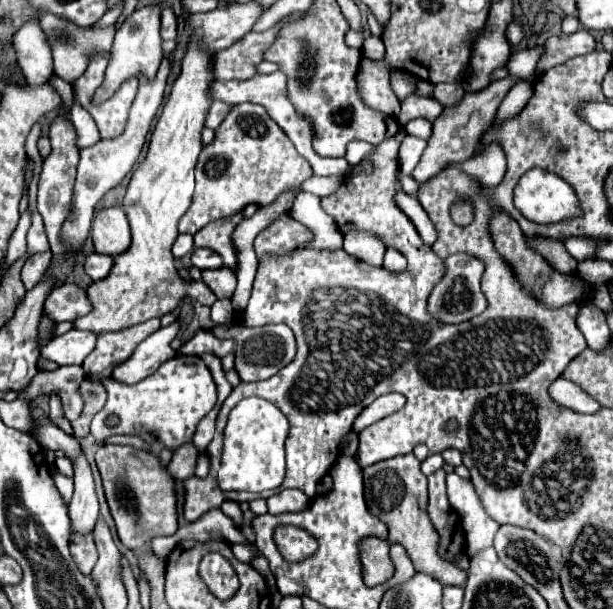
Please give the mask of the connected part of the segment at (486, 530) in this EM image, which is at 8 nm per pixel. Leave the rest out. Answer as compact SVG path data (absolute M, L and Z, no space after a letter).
M457 473L447 475L447 493L451 505L457 509L461 517L461 525L467 535L466 554L460 553L455 557L454 564L461 569L469 569L469 559L481 549L493 545L493 537L499 529L499 523L493 521L481 505L481 499L469 479L459 477Z

